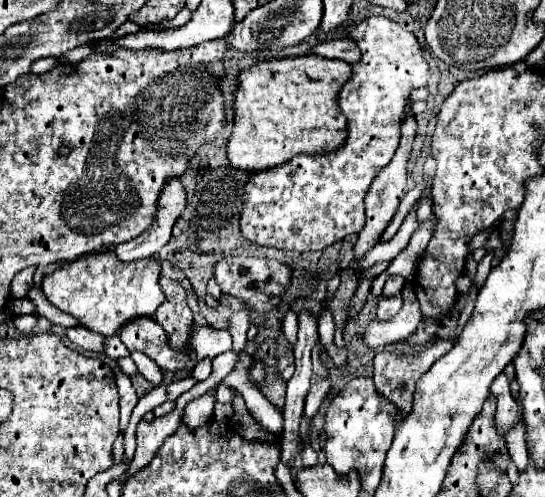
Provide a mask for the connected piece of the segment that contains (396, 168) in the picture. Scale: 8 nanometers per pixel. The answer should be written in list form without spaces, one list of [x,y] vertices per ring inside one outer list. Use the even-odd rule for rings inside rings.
[[[406,108],[404,120],[402,120],[400,146],[398,146],[394,158],[390,160],[390,164],[374,178],[374,182],[372,182],[368,194],[366,194],[366,200],[364,200],[364,202],[366,202],[366,226],[364,226],[364,230],[358,234],[358,242],[356,242],[356,246],[354,246],[354,260],[362,258],[372,246],[376,246],[376,244],[380,242],[380,236],[384,234],[386,226],[390,224],[392,216],[396,214],[400,200],[404,198],[404,188],[406,188],[406,180],[408,180],[406,160],[408,160],[408,154],[410,154],[410,148],[412,148],[414,132],[416,132],[416,118],[414,118],[414,114],[410,112],[410,108]]]

